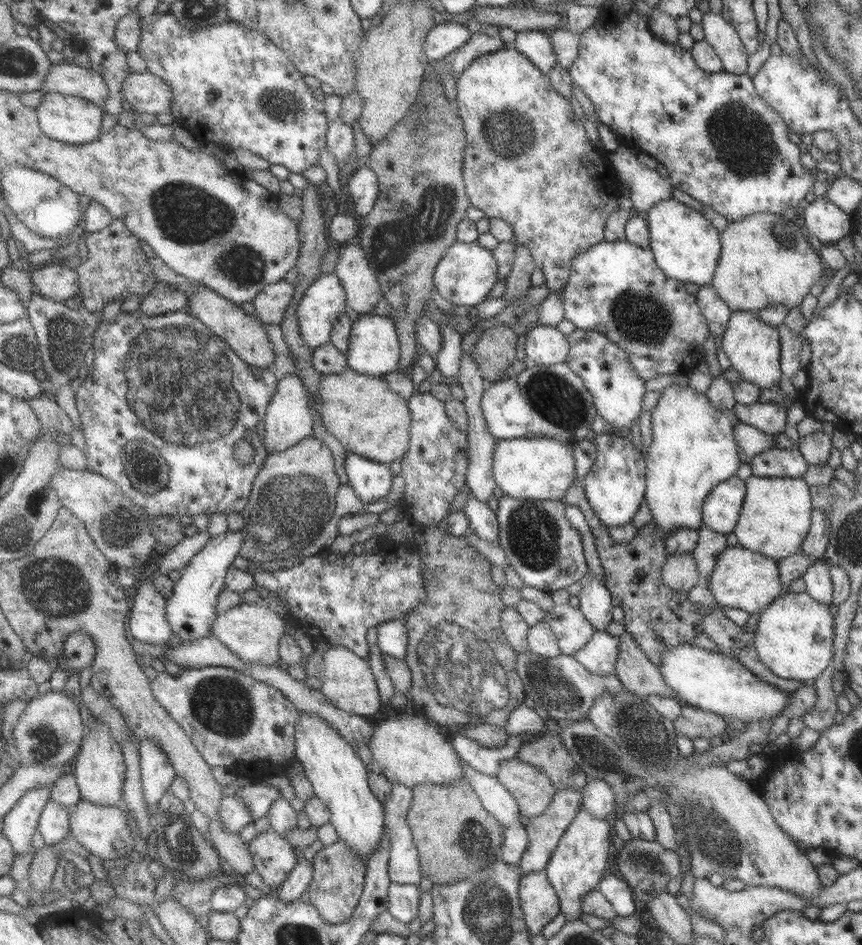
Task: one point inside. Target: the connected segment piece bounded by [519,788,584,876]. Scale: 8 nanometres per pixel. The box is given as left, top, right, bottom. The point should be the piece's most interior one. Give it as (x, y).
(546, 831)

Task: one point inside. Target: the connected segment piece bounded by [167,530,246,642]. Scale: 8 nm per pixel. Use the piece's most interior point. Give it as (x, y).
(193, 609)

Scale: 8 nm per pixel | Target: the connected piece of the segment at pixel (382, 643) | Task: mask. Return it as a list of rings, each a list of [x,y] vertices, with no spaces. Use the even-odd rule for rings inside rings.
[[[405,619],[381,623],[377,626],[377,636],[377,643],[384,654],[406,660],[410,638]]]

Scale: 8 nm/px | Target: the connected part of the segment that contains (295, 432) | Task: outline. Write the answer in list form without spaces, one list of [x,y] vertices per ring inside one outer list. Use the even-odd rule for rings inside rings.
[[[287,374],[280,376],[278,390],[266,414],[264,443],[270,455],[285,452],[306,438],[313,437],[313,412],[309,406],[309,390],[299,376]]]

